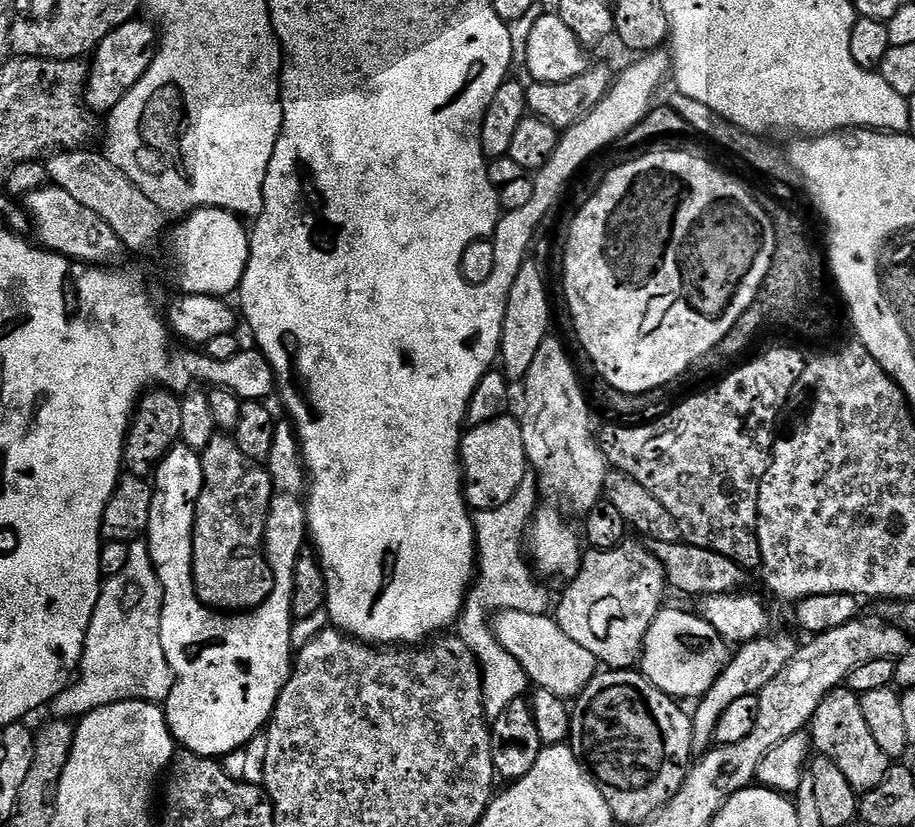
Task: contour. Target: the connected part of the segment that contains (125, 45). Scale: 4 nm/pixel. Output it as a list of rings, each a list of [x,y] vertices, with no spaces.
[[[130,19],[112,33],[106,34],[91,53],[87,88],[84,92],[84,103],[89,113],[107,114],[116,108],[120,99],[140,81],[142,74],[146,74],[150,62],[155,58],[158,47],[157,29],[147,19],[140,19]]]

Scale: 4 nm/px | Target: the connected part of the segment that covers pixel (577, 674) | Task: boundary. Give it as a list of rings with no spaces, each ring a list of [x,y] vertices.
[[[505,608],[495,613],[492,629],[506,654],[514,654],[514,658],[518,658],[518,666],[526,670],[529,681],[536,688],[550,690],[550,694],[565,698],[575,698],[596,677],[598,661],[594,654],[578,646],[574,638],[566,638],[551,615],[535,616]]]

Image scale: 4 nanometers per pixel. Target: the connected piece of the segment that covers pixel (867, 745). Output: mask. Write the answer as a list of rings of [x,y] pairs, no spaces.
[[[847,686],[836,688],[822,698],[822,706],[818,706],[810,725],[810,744],[819,755],[830,758],[830,762],[842,770],[846,782],[850,782],[857,793],[874,790],[874,786],[886,778],[886,770],[890,767],[888,756],[882,754],[878,742],[874,742],[874,734],[870,734],[870,726],[862,715],[860,697]]]

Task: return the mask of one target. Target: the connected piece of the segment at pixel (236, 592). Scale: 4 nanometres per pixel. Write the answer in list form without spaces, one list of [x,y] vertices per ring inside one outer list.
[[[216,434],[210,446],[200,453],[200,461],[202,494],[196,503],[192,527],[192,577],[196,596],[206,607],[225,614],[250,612],[266,602],[272,589],[272,571],[264,553],[266,518],[272,501],[272,473],[263,463],[246,458],[228,434]]]

